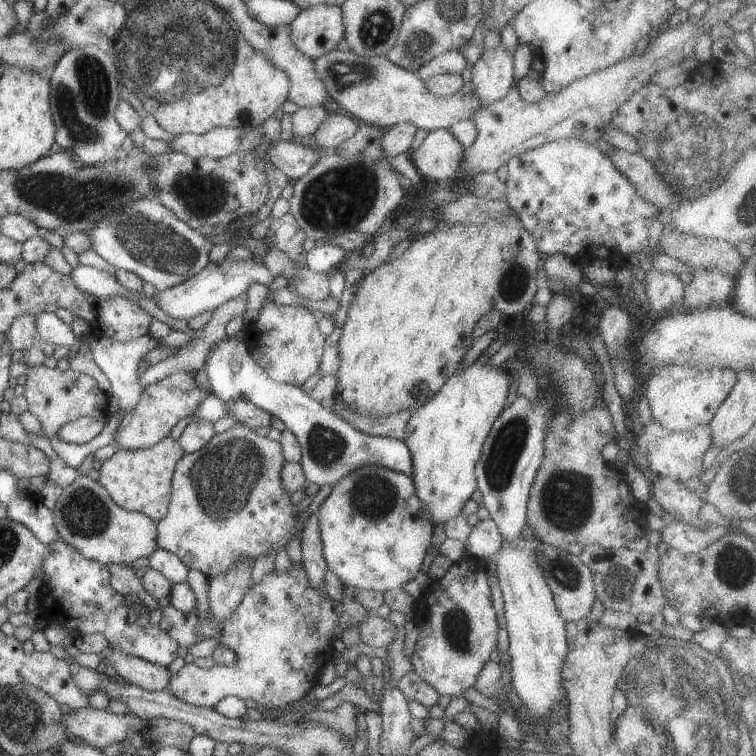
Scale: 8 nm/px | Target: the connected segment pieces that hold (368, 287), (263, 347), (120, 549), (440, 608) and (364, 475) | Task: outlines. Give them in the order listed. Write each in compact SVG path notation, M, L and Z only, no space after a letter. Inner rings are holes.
M508 215L505 219L491 219L484 223L474 225L464 225L457 223L455 226L441 225L439 230L434 230L429 234L416 235L409 243L407 250L394 260L385 261L376 269L365 272L362 279L354 288L354 299L347 311L348 316L345 324L341 327L342 337L339 339L340 367L336 372L338 385L332 397L341 401L343 405L349 405L351 409L358 409L361 413L371 413L372 415L390 415L395 411L408 410L411 414L418 408L430 402L436 392L453 376L464 358L466 352L476 341L473 338L478 320L493 309L497 309L504 315L518 316L524 314L533 305L533 297L538 290L538 271L541 268L544 257L542 257L537 242L520 222L516 215Z
M264 303L260 316L252 326L246 326L250 332L250 348L255 362L274 380L302 388L307 380L318 372L323 359L325 338L319 332L312 311L303 307L281 306Z
M78 475L70 486L66 486L52 512L60 540L71 545L86 559L99 561L106 566L128 565L140 558L149 558L158 549L157 522L140 512L119 508L99 482L88 476Z
M462 558L458 563L453 563L448 572L436 581L436 592L434 586L430 592L422 598L426 602L426 624L422 624L422 632L418 636L416 649L412 654L411 661L413 670L418 676L432 686L439 695L445 697L462 697L469 688L473 688L479 678L480 672L490 660L490 653L497 646L498 623L493 606L491 589L487 580L487 574L478 566L477 560L473 558Z
M364 464L333 485L330 496L318 510L320 539L327 568L338 577L344 587L365 589L378 593L400 590L414 580L430 548L433 526L421 514L421 503L415 494L413 479L378 464Z

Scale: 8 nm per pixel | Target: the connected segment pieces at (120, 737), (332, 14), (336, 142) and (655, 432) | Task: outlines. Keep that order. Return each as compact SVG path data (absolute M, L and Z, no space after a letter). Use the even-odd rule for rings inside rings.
M85 707L64 715L62 720L70 738L79 737L89 746L102 751L109 745L126 740L132 731L145 735L149 721L134 714L116 715L106 709Z
M317 5L304 9L289 25L292 45L314 60L330 53L343 40L344 26L340 6Z
M328 114L326 121L315 131L314 142L320 149L335 151L358 131L359 124L348 114Z
M652 420L635 437L633 446L640 447L641 452L646 454L648 466L654 475L660 478L669 477L678 482L703 476L700 473L702 463L710 456L708 450L711 448L709 424L696 426L690 431L674 433Z

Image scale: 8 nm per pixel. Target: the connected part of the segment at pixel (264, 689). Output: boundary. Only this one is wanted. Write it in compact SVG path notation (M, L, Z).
M292 564L292 567L289 569L289 572L286 572L286 574L276 572L274 568L273 572L270 572L257 586L250 588L242 602L239 603L239 606L228 619L216 621L210 614L206 621L200 621L197 618L196 609L190 613L180 613L178 610L174 609L173 605L163 608L162 620L160 620L158 626L162 631L165 631L172 639L174 639L179 646L188 646L194 637L212 638L216 639L219 644L229 647L236 656L236 663L231 666L216 665L213 669L206 670L191 665L183 667L179 672L174 674L170 672L170 681L166 690L169 694L179 697L183 702L196 707L209 707L212 709L220 700L223 700L229 695L233 695L237 698L243 699L244 701L252 699L256 701L256 703L260 703L268 708L280 707L288 709L293 702L300 700L309 692L309 689L312 686L312 680L314 680L314 676L318 674L318 670L320 670L320 668L322 668L328 661L332 660L334 655L334 647L332 644L334 639L332 634L341 615L342 607L342 604L332 601L328 594L325 593L324 595L320 595L317 591L314 591L313 587L309 586L309 579L307 578L305 569L301 569L301 567L298 567L296 564Z

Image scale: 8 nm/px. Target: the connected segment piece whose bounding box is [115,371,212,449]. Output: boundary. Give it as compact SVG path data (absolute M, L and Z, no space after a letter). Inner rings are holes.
M177 371L157 382L143 388L139 402L134 409L123 416L115 433L119 448L142 449L149 448L160 442L172 431L176 424L197 412L200 404L212 394L210 388L200 386L196 374L187 371Z

